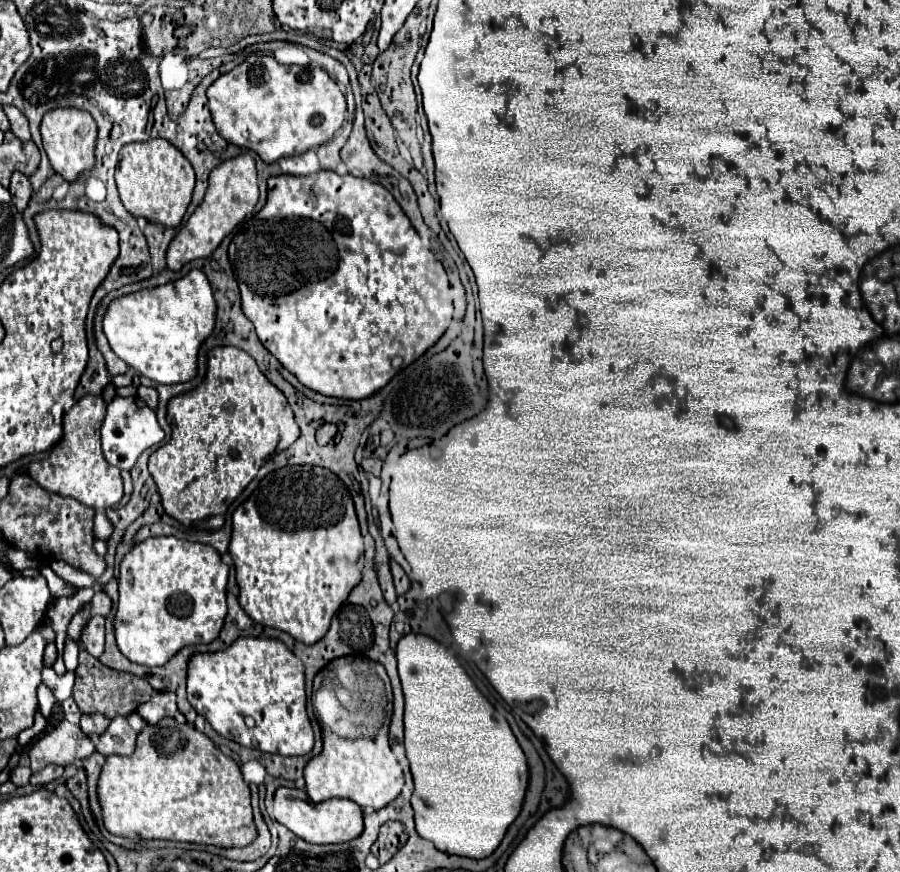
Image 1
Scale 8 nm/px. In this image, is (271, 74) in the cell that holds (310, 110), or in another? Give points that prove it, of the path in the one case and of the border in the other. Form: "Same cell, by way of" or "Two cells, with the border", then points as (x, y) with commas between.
Same cell, by way of (292, 90)

